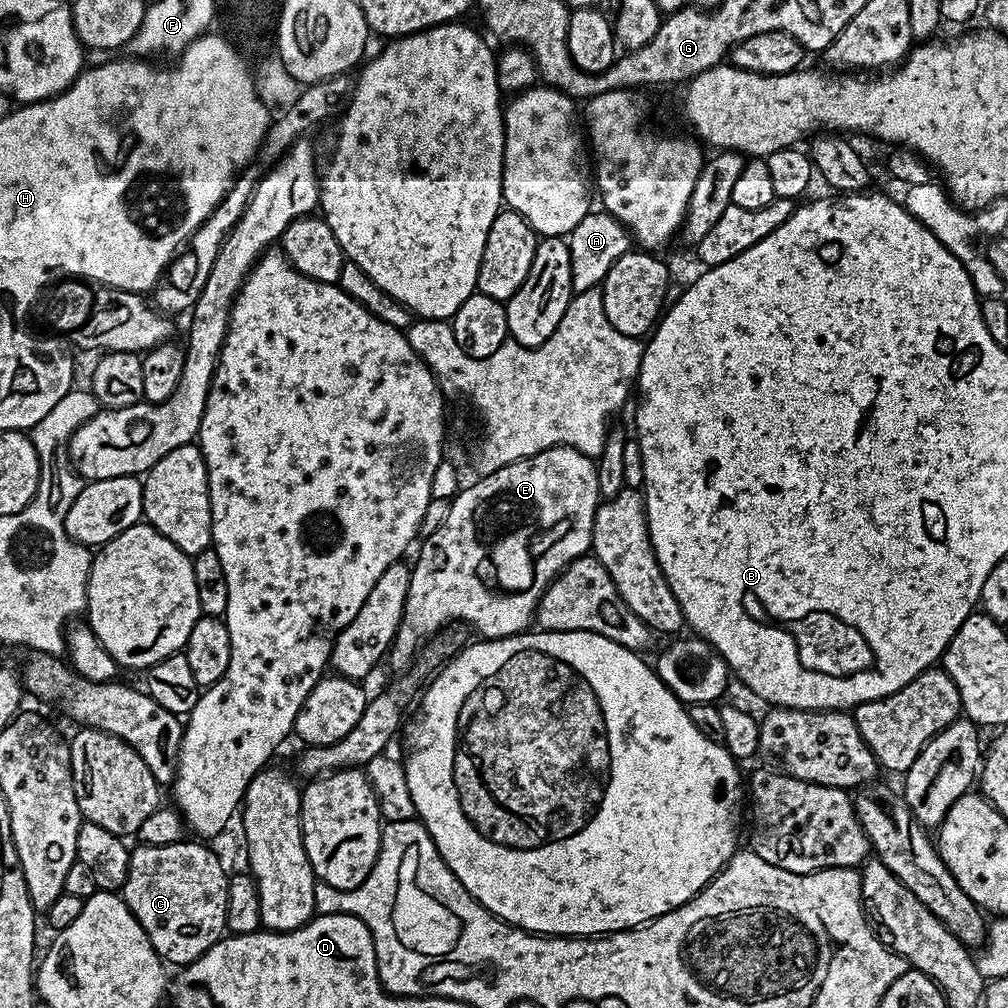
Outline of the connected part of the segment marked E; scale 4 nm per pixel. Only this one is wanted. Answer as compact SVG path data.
M553 444L552 447L542 450L538 454L525 456L523 460L516 460L512 464L502 466L494 474L476 478L476 481L469 488L468 485L461 487L460 491L451 499L449 514L447 514L445 521L432 534L423 537L422 543L424 545L421 546L420 553L416 556L416 564L411 565L412 577L408 587L408 597L404 603L404 617L400 620L396 639L393 640L391 649L387 653L387 663L392 663L396 670L407 668L420 645L453 622L463 622L475 631L477 628L481 637L490 640L496 640L500 636L515 636L517 632L525 631L533 623L535 606L540 600L540 595L550 586L552 579L566 565L585 555L592 547L594 514L602 503L596 470L597 461L593 457L587 456L579 447L570 444Z

